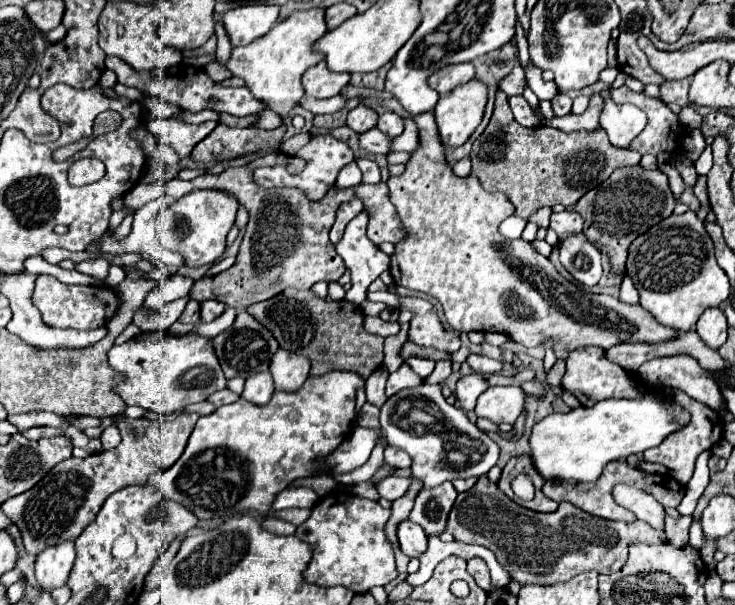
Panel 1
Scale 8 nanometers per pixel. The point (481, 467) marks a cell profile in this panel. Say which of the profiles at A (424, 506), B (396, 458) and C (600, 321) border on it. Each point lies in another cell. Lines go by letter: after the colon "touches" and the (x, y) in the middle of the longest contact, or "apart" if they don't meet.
A: touches (437, 485)
B: touches (404, 451)
C: apart

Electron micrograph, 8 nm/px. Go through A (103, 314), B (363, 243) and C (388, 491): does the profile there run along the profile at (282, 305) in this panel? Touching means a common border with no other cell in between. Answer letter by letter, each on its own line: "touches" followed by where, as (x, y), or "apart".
A: apart
B: touches (351, 302)
C: apart

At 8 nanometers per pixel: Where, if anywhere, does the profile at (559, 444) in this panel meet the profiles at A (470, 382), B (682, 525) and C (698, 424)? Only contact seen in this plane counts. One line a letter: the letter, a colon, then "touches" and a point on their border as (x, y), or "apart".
A: apart
B: apart
C: touches (675, 431)

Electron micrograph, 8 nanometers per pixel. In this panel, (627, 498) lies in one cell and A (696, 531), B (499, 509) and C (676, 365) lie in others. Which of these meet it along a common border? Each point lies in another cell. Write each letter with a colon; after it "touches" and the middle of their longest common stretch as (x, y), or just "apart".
A: apart
B: touches (649, 524)
C: apart

